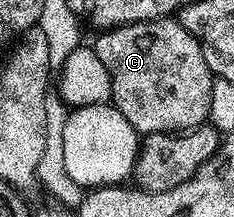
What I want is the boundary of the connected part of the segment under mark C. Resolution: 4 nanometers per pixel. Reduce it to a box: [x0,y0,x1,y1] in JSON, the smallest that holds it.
[93,18,215,137]

